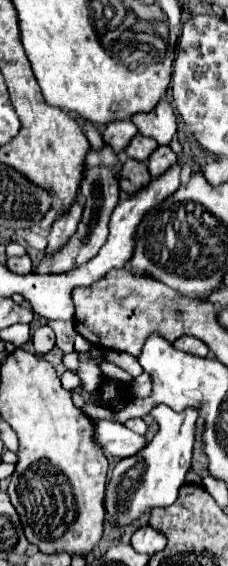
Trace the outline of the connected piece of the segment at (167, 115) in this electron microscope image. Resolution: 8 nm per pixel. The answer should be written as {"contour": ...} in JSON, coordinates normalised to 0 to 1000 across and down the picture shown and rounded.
{"contour":[[[711,173],[649,201],[623,198],[579,205],[579,216],[605,223],[614,237],[675,244],[693,254],[746,254],[772,237],[772,201],[728,173]]]}

